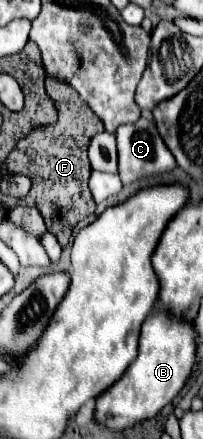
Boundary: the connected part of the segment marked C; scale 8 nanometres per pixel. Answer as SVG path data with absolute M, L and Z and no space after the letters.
M140 118L136 124L118 126L114 136L116 136L116 144L118 144L118 174L122 178L122 184L130 184L144 176L162 174L176 166L176 160L172 156L172 152L168 152L164 140L160 138L156 124L146 118Z

